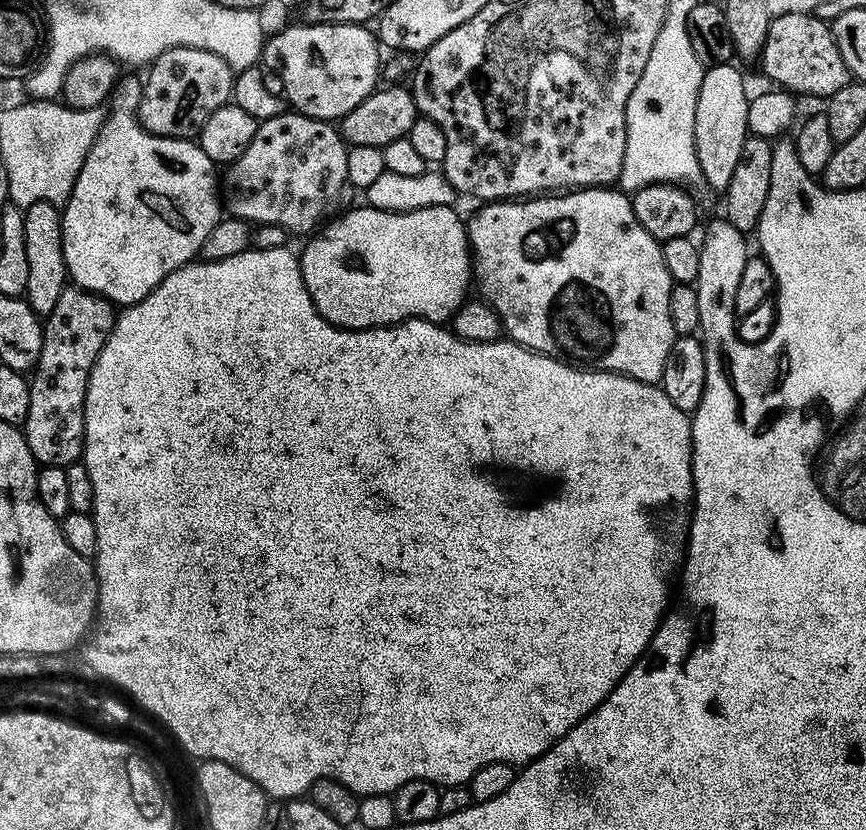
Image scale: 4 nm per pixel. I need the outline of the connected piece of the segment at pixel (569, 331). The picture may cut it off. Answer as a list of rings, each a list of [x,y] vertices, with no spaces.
[[[612,186],[582,188],[568,190],[560,195],[544,194],[523,202],[488,202],[477,208],[480,209],[473,214],[472,221],[469,219],[466,224],[474,265],[474,284],[484,291],[483,299],[500,316],[500,327],[507,339],[529,348],[531,352],[540,352],[543,356],[552,356],[555,360],[571,362],[589,370],[617,372],[619,376],[628,376],[647,384],[659,385],[663,381],[666,358],[670,358],[670,346],[677,337],[674,322],[670,322],[670,290],[674,281],[662,258],[661,241],[655,240],[642,226],[642,222],[634,218],[632,201],[623,191]]]

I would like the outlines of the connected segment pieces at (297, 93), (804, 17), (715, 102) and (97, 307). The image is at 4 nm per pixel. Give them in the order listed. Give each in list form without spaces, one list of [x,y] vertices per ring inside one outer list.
[[[363,23],[359,24],[292,24],[284,28],[276,37],[266,44],[266,60],[272,68],[280,67],[280,84],[282,95],[289,105],[301,116],[309,116],[315,120],[339,122],[350,110],[354,110],[373,92],[377,91],[376,79],[382,76],[381,45],[377,37],[367,32]]]
[[[811,11],[784,12],[781,16],[773,15],[768,22],[768,36],[758,57],[758,64],[764,67],[764,72],[773,80],[773,85],[787,90],[789,93],[801,92],[804,96],[821,96],[827,98],[842,90],[842,86],[850,83],[846,70],[846,62],[842,62],[842,54],[838,54],[838,46],[834,46],[834,34],[829,21],[820,20]]]
[[[731,63],[712,64],[702,78],[702,86],[698,90],[696,117],[694,118],[694,142],[698,154],[698,166],[703,183],[709,184],[717,194],[728,191],[730,178],[738,166],[738,158],[742,155],[742,146],[748,141],[748,102],[750,92],[744,89],[744,76]]]
[[[65,286],[58,306],[43,321],[42,350],[30,376],[30,410],[22,431],[37,465],[67,468],[84,454],[84,403],[94,362],[116,325],[118,312],[111,300]]]

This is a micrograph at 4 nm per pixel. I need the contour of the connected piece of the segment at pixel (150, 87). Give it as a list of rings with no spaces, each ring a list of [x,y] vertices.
[[[171,48],[161,56],[157,56],[147,69],[148,77],[144,80],[144,89],[138,93],[136,114],[140,124],[146,131],[155,136],[169,136],[175,140],[186,140],[195,137],[200,127],[223,104],[229,103],[232,98],[232,81],[234,73],[232,67],[218,54],[210,54],[210,50],[201,48]]]

